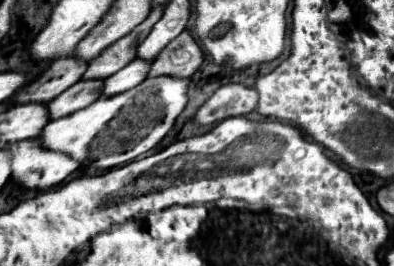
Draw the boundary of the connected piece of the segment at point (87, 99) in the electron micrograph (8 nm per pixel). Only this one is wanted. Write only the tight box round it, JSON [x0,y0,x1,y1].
[51,79,103,119]

